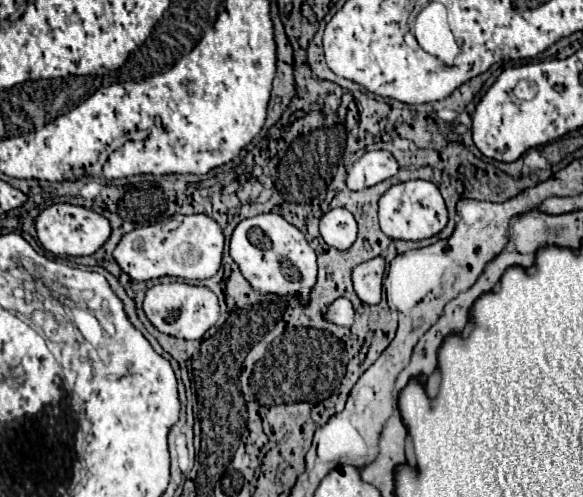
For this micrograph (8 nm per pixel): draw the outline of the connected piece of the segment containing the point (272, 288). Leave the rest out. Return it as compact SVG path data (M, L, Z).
M258 214L242 220L230 236L230 256L238 264L242 276L258 290L272 294L300 292L300 300L308 300L312 284L316 284L316 254L304 242L304 234L284 220L280 214Z

